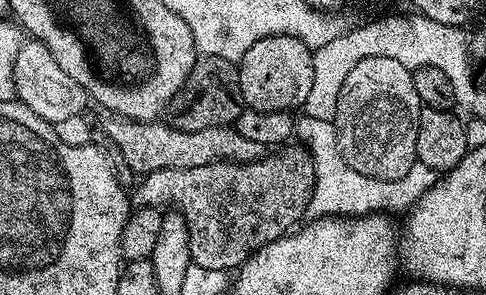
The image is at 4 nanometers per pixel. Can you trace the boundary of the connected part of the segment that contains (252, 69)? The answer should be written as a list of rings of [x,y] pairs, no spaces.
[[[274,35],[258,39],[238,63],[242,99],[249,109],[258,111],[296,111],[306,103],[314,83],[313,50],[293,37]]]

